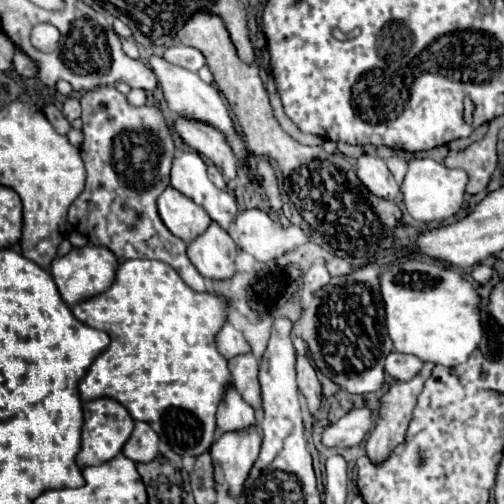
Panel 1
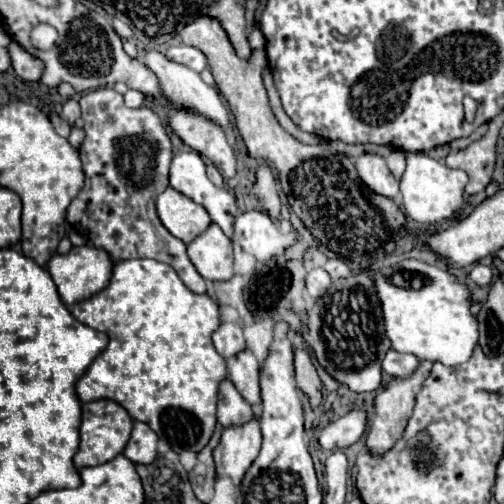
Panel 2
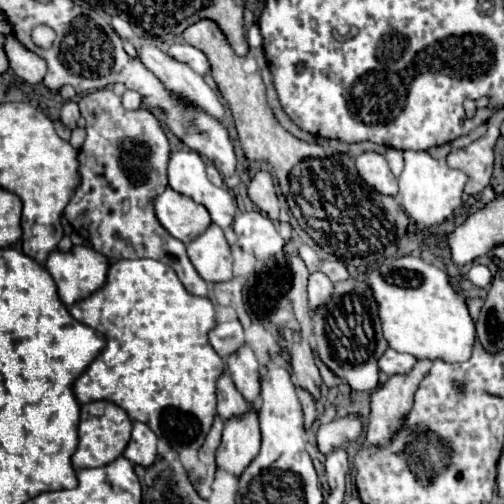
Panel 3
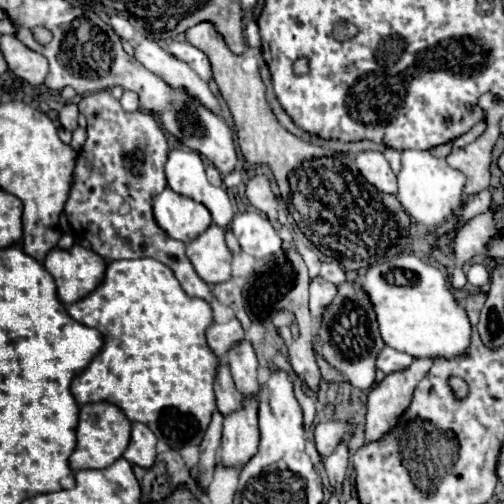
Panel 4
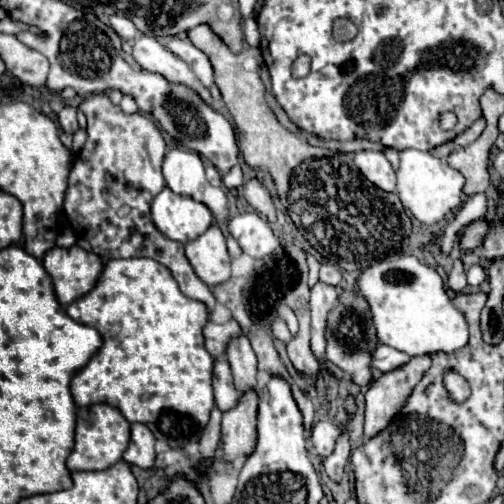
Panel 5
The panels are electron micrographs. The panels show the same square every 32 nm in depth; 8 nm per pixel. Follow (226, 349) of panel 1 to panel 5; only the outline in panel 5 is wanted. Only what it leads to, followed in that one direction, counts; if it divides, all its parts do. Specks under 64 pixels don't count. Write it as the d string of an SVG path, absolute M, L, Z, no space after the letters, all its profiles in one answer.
M230 320L228 324L222 324L222 326L208 322L204 326L204 346L212 358L220 358L226 352L228 340L232 336L240 336L240 334L242 334L242 330L240 330L238 322L234 322L234 320Z

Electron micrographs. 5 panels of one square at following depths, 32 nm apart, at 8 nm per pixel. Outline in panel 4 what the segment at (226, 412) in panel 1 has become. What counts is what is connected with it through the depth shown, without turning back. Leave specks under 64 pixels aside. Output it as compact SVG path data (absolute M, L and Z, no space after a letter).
M220 362L220 366L218 366L216 380L214 380L214 392L216 392L218 410L222 414L234 412L236 408L240 408L240 404L244 400L244 396L232 384L232 374L230 374L230 368L226 362Z

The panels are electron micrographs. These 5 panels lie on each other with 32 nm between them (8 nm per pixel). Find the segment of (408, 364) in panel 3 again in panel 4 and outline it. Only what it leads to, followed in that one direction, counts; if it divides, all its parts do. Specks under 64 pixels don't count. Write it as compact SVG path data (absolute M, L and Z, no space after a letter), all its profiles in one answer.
M386 346L386 348L376 356L376 368L382 370L384 374L388 374L388 372L396 372L396 370L400 370L400 368L408 368L408 364L410 364L412 360L414 360L412 356L408 356L408 354L404 354L404 352L398 352L398 350Z

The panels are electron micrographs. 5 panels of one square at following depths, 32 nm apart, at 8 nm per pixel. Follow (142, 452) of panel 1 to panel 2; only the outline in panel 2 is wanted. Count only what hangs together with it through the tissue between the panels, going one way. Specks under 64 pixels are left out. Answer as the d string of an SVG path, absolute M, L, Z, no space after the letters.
M134 422L132 436L124 448L124 456L134 464L152 464L156 458L158 436L144 422Z

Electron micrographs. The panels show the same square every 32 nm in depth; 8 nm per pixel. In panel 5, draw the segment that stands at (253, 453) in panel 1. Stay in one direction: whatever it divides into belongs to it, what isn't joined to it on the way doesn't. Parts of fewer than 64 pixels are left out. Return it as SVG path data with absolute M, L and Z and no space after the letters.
M246 390L238 404L222 414L222 454L234 460L238 454L250 454L256 442L258 394Z

